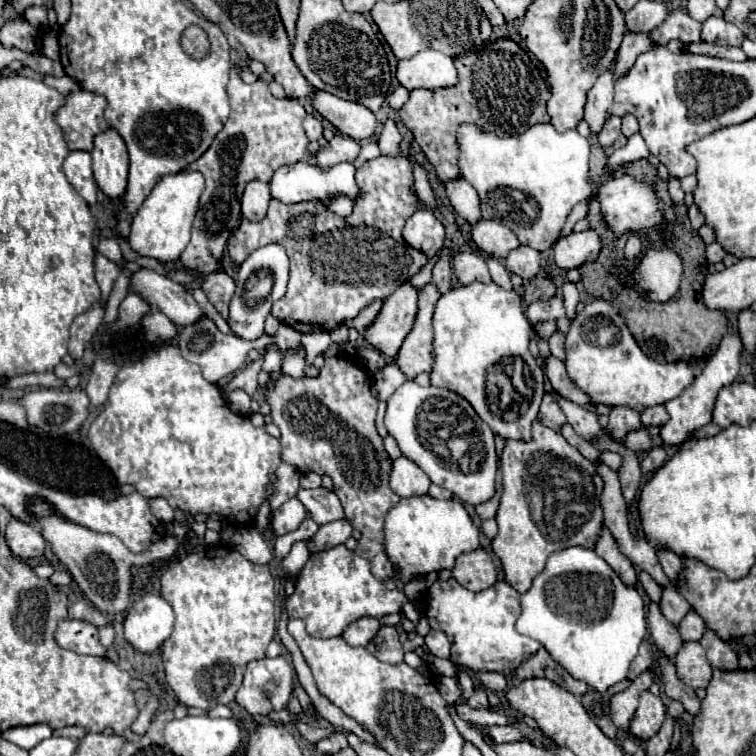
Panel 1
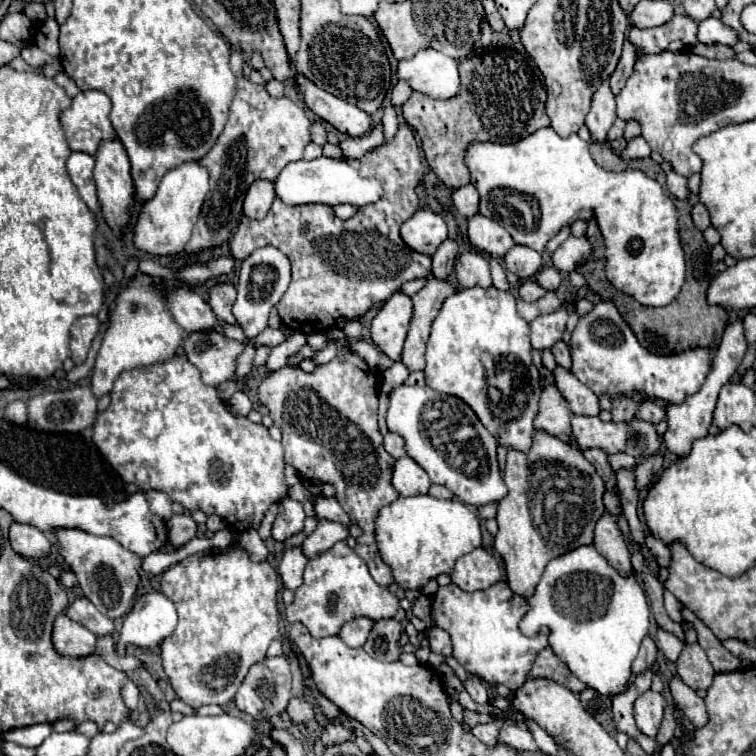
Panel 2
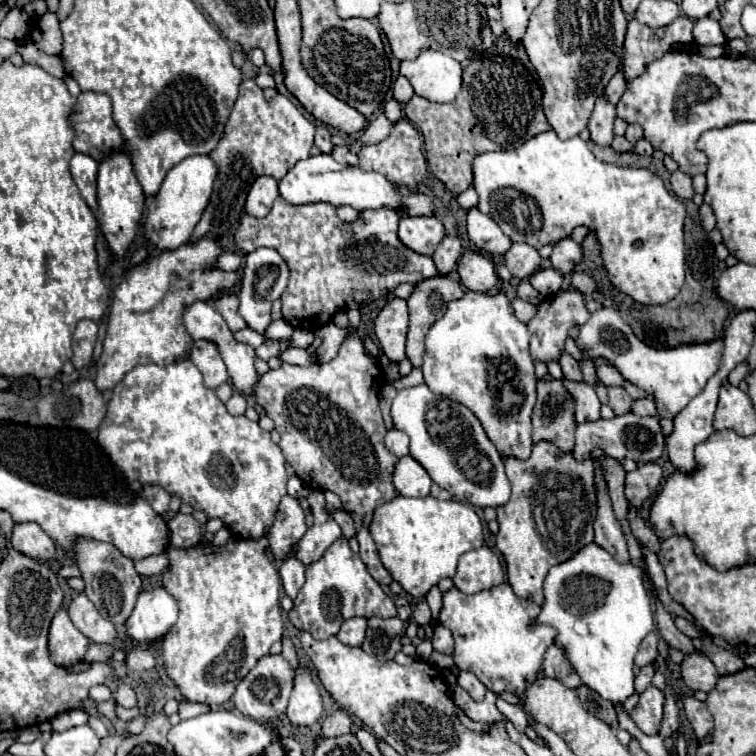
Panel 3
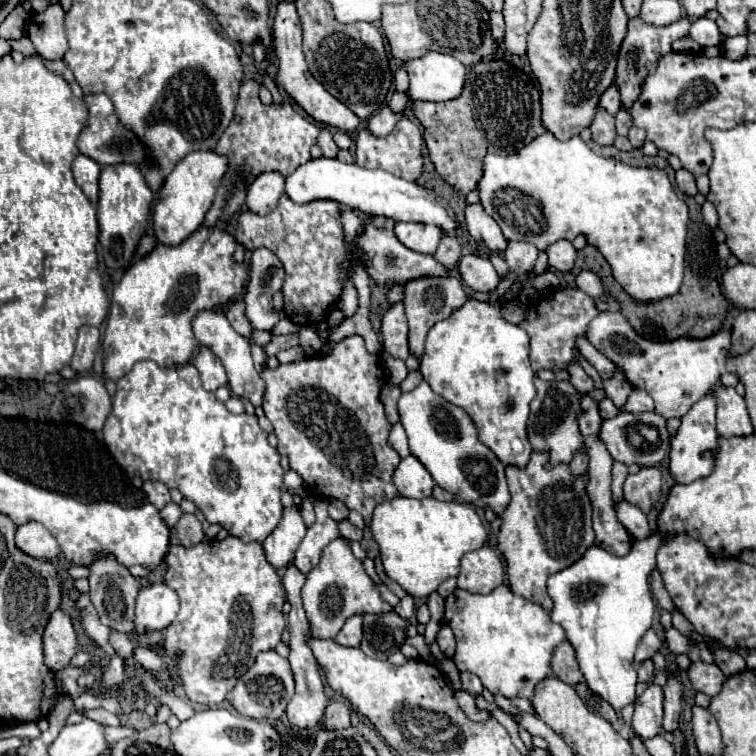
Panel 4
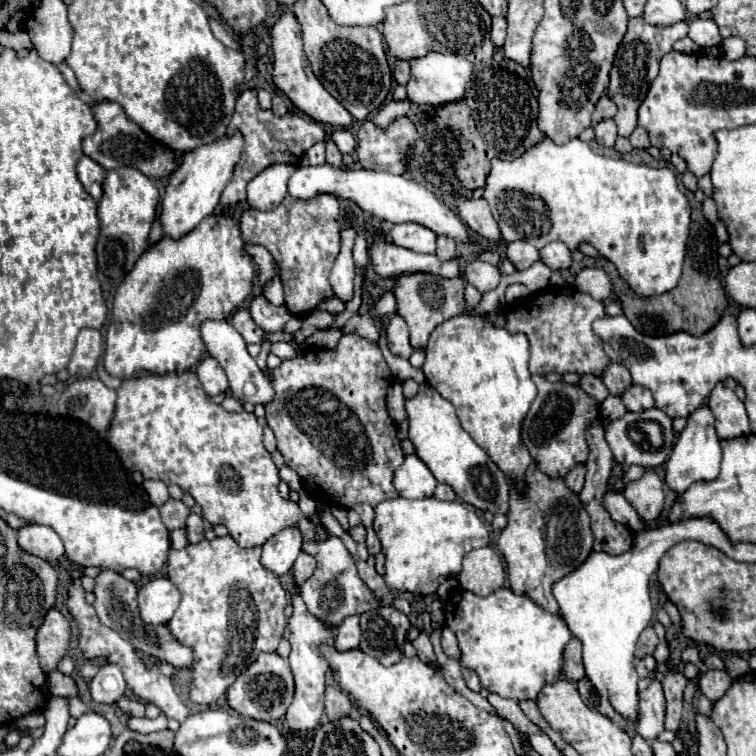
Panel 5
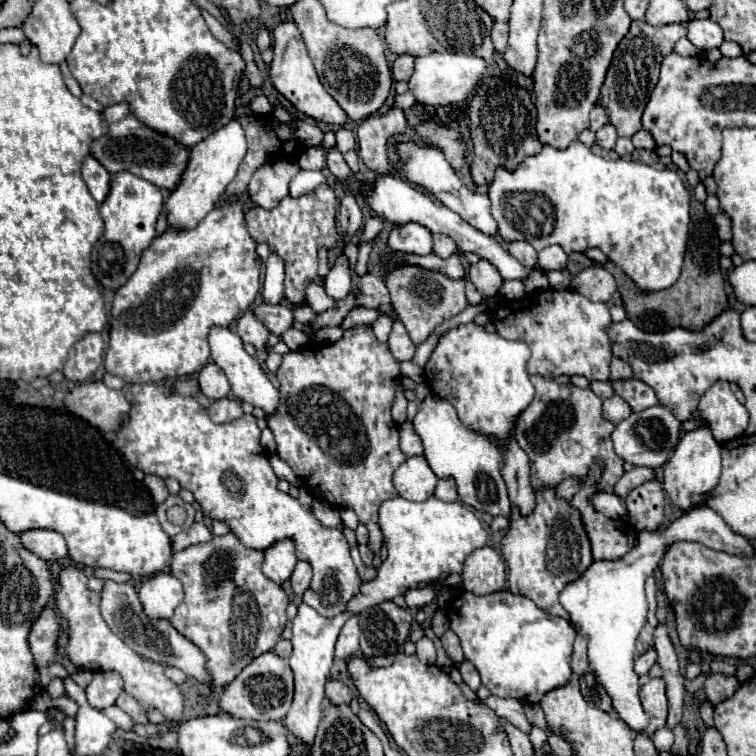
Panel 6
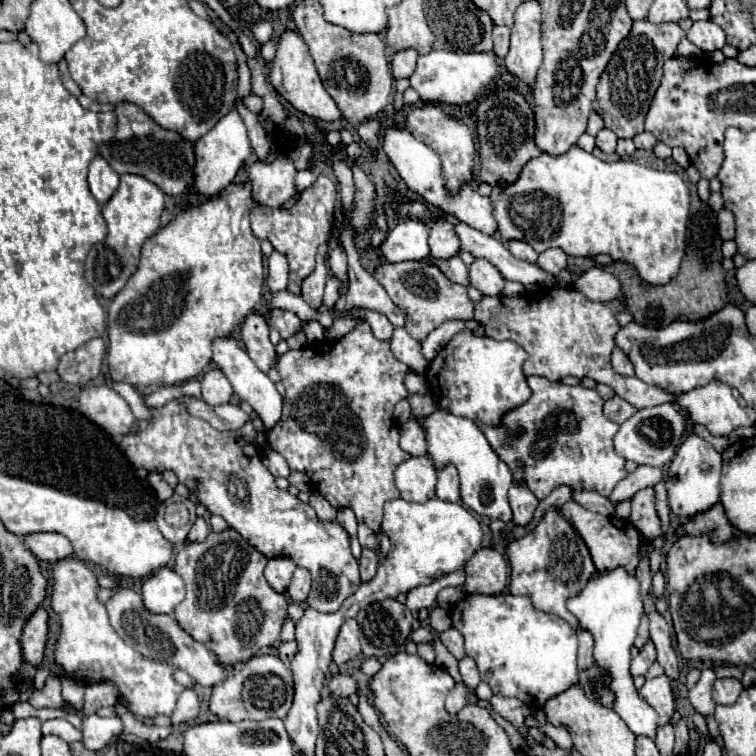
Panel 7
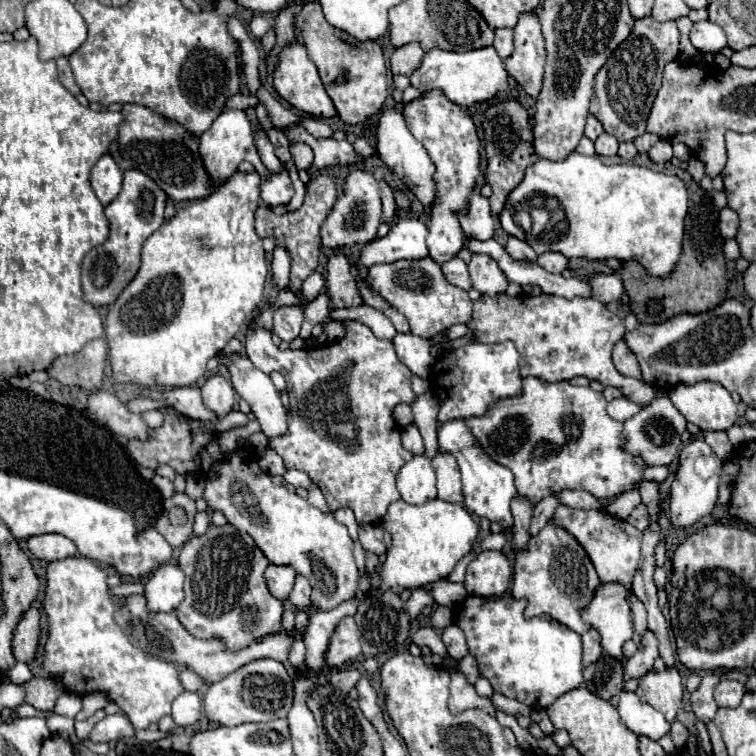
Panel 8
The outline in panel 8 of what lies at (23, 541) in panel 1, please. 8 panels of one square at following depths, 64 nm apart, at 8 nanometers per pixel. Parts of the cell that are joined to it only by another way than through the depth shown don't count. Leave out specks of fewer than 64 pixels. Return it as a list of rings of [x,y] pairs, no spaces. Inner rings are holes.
[[[42,534],[42,536],[32,536],[28,538],[28,550],[44,560],[44,562],[56,562],[64,560],[70,556],[76,556],[76,544],[62,536],[62,534]]]

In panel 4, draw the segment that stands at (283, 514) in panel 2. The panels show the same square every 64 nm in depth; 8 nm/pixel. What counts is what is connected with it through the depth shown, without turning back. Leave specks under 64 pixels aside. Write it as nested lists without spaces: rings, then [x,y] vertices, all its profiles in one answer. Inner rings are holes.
[[[286,488],[282,490],[282,504],[284,504],[284,516],[282,516],[280,524],[276,526],[272,536],[268,536],[262,542],[266,560],[276,570],[284,570],[292,564],[296,548],[300,546],[300,542],[306,534],[306,526],[302,522],[300,510],[294,504],[294,500]]]

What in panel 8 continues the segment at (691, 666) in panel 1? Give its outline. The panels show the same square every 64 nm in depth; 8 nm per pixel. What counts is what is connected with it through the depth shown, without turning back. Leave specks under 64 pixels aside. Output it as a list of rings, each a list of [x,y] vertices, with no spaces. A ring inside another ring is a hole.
[[[722,680],[714,690],[714,700],[722,708],[736,708],[742,702],[744,694],[746,694],[744,684],[736,680]]]

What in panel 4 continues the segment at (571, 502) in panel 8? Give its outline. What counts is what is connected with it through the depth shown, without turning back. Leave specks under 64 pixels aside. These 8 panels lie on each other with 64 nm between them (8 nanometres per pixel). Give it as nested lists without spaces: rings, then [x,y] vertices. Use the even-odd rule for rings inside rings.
[[[620,500],[614,504],[614,510],[616,510],[616,516],[622,522],[622,526],[632,534],[632,538],[642,540],[644,536],[650,536],[648,520],[636,506],[632,506],[626,500]]]

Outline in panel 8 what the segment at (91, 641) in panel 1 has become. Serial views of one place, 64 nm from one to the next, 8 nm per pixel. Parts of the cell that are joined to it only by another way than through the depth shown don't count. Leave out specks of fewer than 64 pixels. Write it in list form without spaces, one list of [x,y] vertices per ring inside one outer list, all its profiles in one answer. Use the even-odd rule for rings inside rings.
[[[28,608],[22,618],[18,620],[18,626],[14,630],[14,638],[12,638],[12,654],[16,660],[20,662],[30,662],[36,654],[36,646],[38,646],[38,634],[40,634],[40,626],[38,626],[38,610],[36,608]]]

